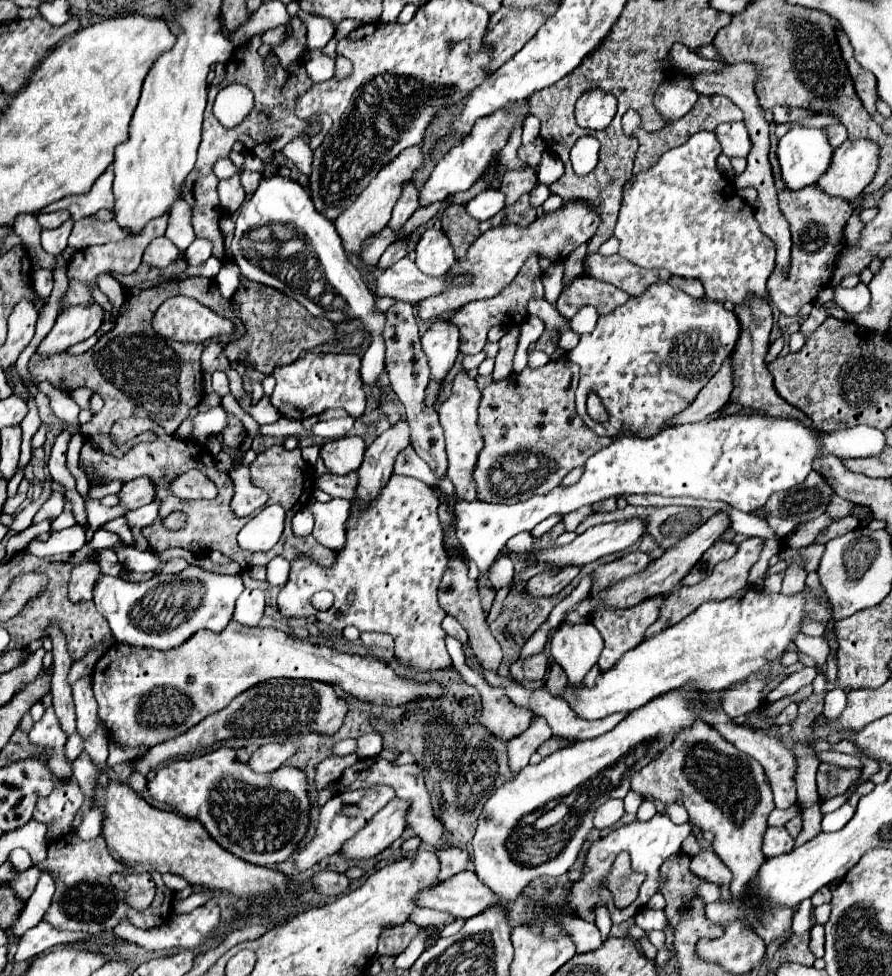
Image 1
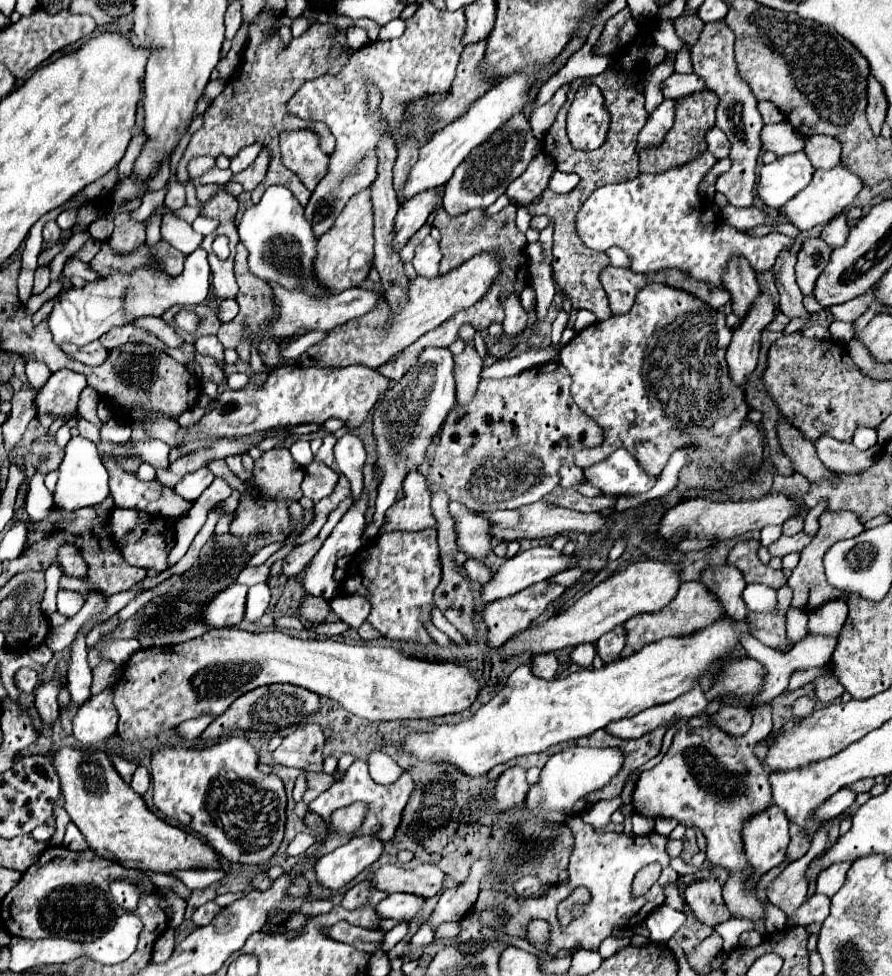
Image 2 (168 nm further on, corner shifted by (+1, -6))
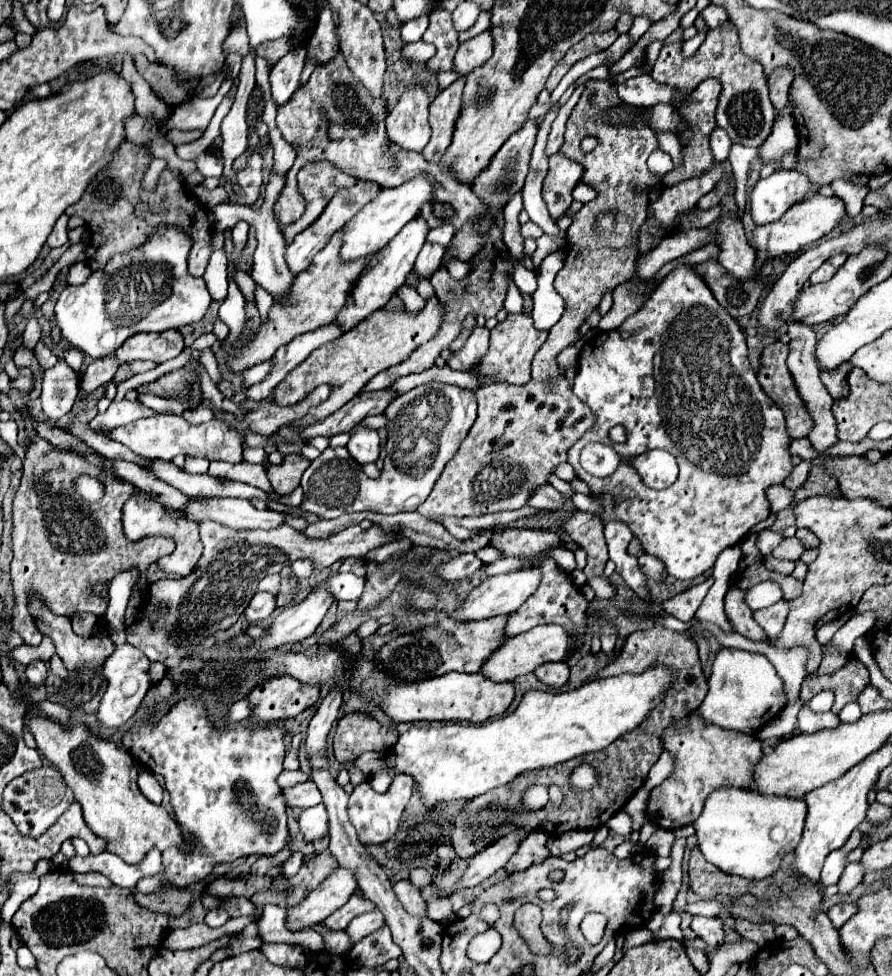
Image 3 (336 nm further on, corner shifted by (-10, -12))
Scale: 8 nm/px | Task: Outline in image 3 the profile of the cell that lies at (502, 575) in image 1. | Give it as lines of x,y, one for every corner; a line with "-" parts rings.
463,553
459,557
453,557
451,561
443,563
437,573
447,581
463,581
473,577
481,569
481,561
475,557
475,553

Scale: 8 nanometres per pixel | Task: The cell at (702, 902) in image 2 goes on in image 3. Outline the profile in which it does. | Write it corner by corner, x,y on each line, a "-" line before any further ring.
695,915
691,929
705,939
705,943
709,947
717,947
723,943
725,931
723,931
723,921
719,917
703,917
703,915

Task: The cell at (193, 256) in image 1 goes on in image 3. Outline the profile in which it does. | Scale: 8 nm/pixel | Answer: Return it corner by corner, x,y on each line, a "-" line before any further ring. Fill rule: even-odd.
157,227
157,233
137,251
115,255
105,271
95,271
83,285
67,285
55,305
55,319
61,335
75,349
93,359
113,355
135,333
179,329
199,321
211,295
203,277
187,273
191,239
179,227
-
153,279
167,279
167,287
157,289

